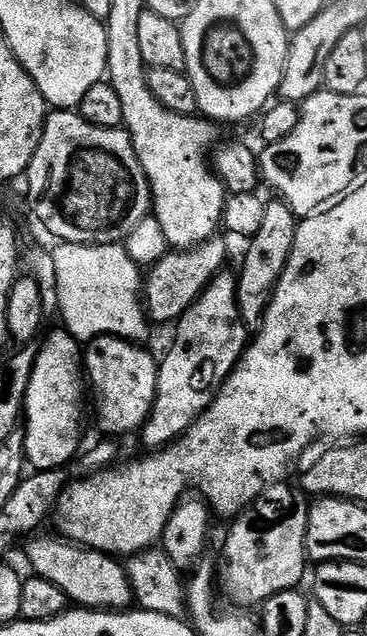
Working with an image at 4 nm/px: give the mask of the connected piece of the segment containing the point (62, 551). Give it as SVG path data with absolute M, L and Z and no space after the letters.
M66 539L35 540L27 548L27 560L34 575L53 582L65 590L68 601L80 608L96 610L127 610L132 607L133 595L126 567L106 552L88 550Z

